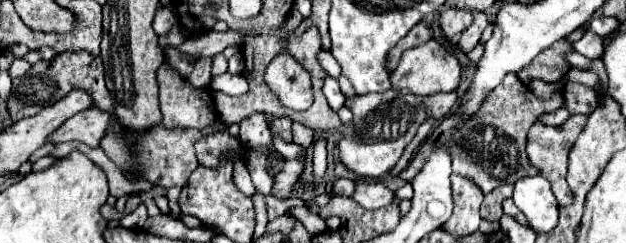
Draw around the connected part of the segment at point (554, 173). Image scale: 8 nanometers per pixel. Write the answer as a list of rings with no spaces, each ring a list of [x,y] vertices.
[[[572,115],[568,121],[564,121],[564,125],[560,126],[546,126],[540,123],[534,123],[529,129],[526,153],[528,153],[528,159],[534,167],[540,169],[540,175],[544,179],[550,181],[552,185],[552,193],[554,197],[558,199],[558,205],[560,207],[568,207],[572,201],[574,201],[574,195],[566,183],[566,163],[568,163],[568,153],[570,153],[570,147],[576,143],[582,127],[586,125],[588,121],[588,115]]]

